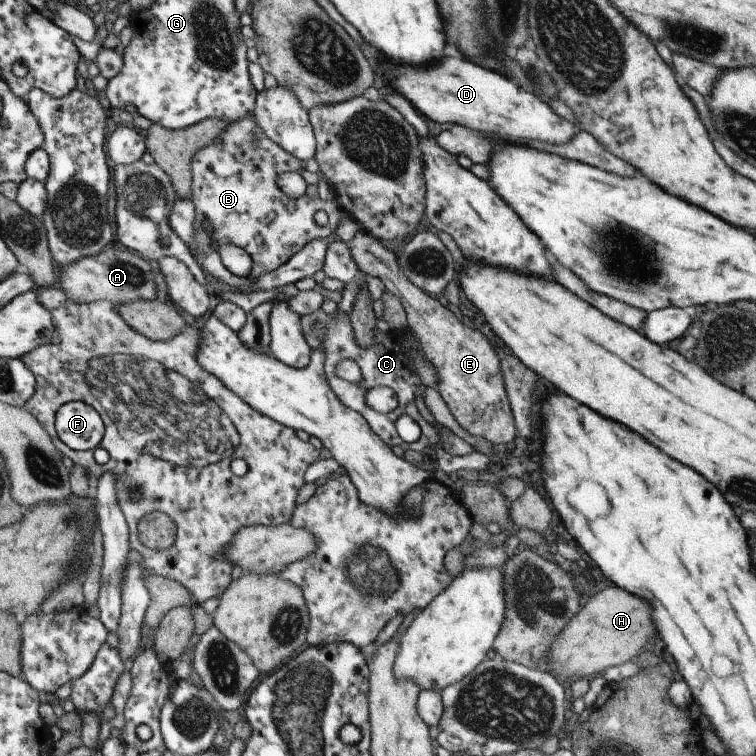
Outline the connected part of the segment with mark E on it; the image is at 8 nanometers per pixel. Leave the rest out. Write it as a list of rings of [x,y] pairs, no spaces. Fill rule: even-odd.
[[[357,231],[346,244],[358,271],[369,278],[382,278],[386,291],[402,302],[408,328],[418,338],[424,360],[436,368],[436,388],[456,422],[471,435],[482,436],[493,445],[513,442],[518,436],[516,426],[500,372],[500,360],[490,340],[480,330],[468,328],[441,298],[429,296],[414,286],[400,270],[396,254],[384,248],[369,232]]]

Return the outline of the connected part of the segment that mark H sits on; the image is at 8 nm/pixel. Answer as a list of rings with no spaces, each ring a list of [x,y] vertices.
[[[618,586],[604,588],[602,592],[590,593],[584,597],[580,610],[568,624],[556,634],[546,660],[548,674],[565,684],[592,674],[603,675],[608,668],[634,660],[648,640],[656,634],[652,626],[652,604],[648,600],[636,598]]]

